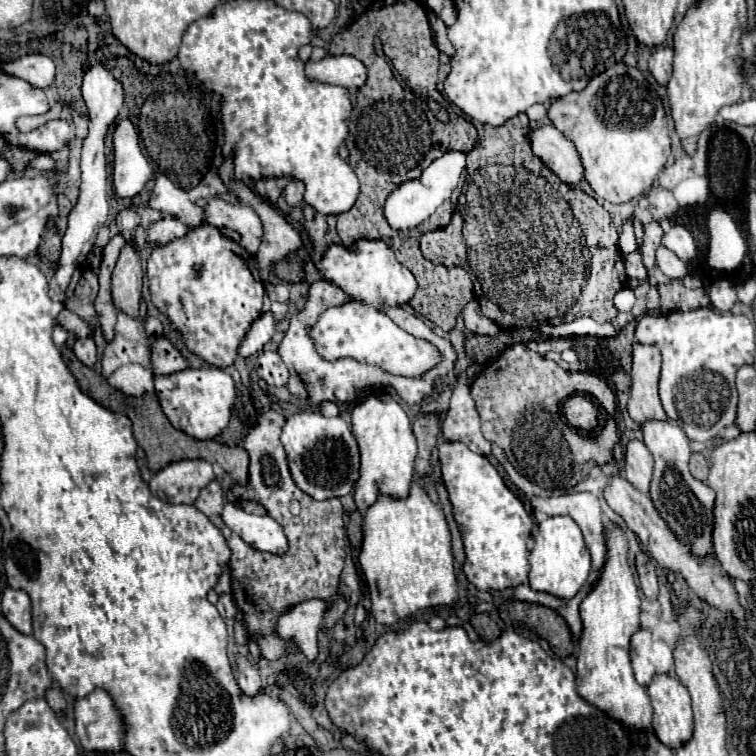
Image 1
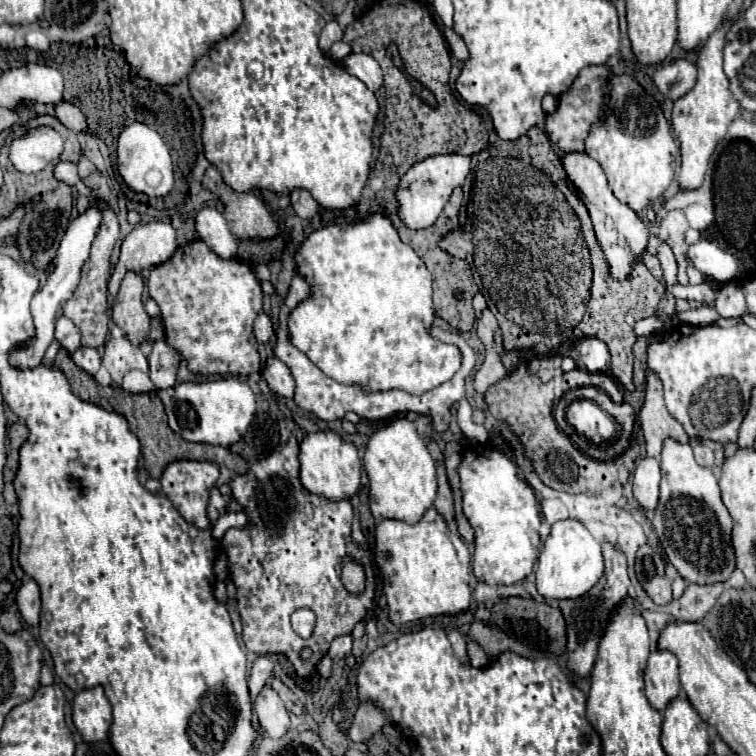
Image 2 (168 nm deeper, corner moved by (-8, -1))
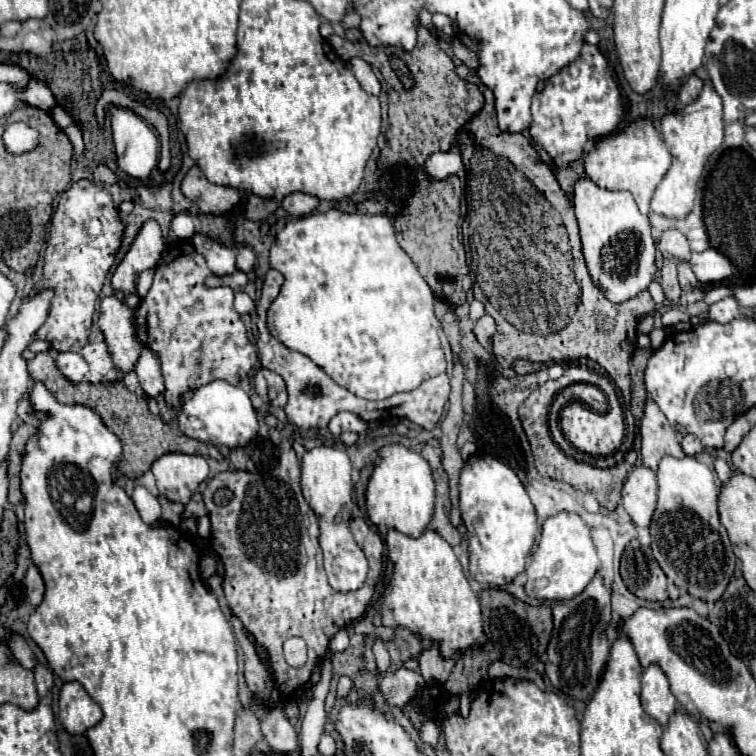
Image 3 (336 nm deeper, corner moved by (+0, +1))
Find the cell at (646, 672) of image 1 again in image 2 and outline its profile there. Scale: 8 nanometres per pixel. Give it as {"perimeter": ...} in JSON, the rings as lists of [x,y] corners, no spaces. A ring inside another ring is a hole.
{"perimeter":[[[652,648],[644,670],[644,680],[648,702],[662,712],[666,704],[680,694],[678,658],[668,650]]]}

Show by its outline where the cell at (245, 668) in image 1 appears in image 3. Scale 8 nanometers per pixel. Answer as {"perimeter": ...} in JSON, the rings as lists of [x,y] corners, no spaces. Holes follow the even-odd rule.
{"perimeter":[[[268,708],[266,716],[262,718],[262,734],[276,752],[292,754],[298,748],[298,732],[284,718],[280,708]]]}

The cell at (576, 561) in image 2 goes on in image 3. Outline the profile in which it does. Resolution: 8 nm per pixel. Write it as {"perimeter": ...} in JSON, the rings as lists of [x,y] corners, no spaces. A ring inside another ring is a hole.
{"perimeter":[[[560,512],[550,516],[542,526],[542,538],[532,554],[532,562],[526,568],[526,594],[540,600],[570,600],[578,596],[590,580],[596,576],[600,560],[590,536],[588,524],[572,512]]]}

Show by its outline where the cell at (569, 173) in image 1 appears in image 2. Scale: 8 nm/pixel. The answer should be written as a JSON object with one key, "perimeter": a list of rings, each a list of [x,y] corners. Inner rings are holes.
{"perimeter":[[[566,152],[562,156],[562,166],[564,166],[564,172],[568,174],[568,180],[574,184],[574,188],[578,190],[578,194],[582,196],[582,200],[590,212],[596,238],[598,238],[598,242],[604,250],[604,256],[608,260],[608,266],[610,266],[610,274],[618,280],[626,278],[632,262],[638,260],[638,254],[648,244],[648,224],[642,218],[638,218],[634,210],[630,210],[626,204],[622,204],[614,198],[600,164],[594,158],[586,156],[586,152]]]}

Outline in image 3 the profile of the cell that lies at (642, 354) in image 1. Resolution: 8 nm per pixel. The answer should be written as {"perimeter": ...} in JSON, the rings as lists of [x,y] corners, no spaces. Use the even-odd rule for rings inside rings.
{"perimeter":[[[648,400],[644,418],[640,424],[640,436],[642,436],[642,462],[646,468],[654,470],[658,468],[658,462],[662,456],[674,456],[684,458],[684,450],[678,442],[676,430],[666,422],[666,416],[660,412],[660,408]]]}

